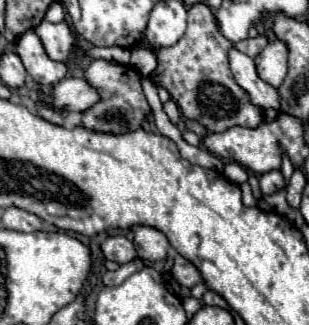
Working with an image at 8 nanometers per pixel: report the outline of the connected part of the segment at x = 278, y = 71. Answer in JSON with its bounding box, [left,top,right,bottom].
[255,41,287,87]

